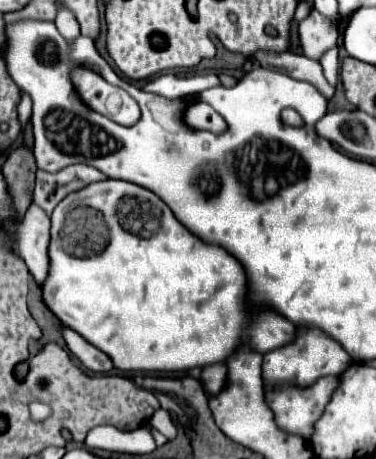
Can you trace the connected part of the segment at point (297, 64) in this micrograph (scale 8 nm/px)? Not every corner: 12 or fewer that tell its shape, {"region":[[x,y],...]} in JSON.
{"region":[[257,50],[259,64],[313,84],[325,98],[335,88],[321,64],[303,54]]}

